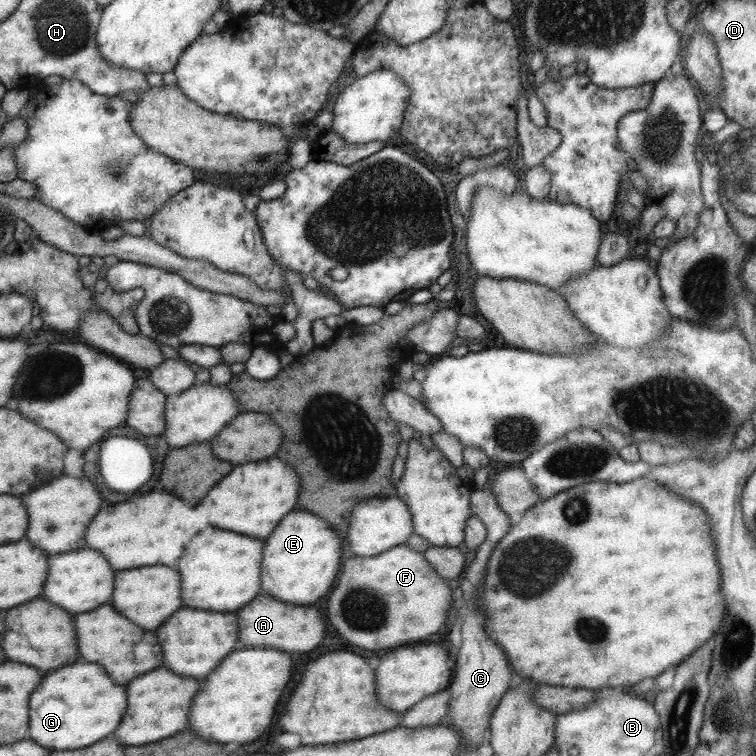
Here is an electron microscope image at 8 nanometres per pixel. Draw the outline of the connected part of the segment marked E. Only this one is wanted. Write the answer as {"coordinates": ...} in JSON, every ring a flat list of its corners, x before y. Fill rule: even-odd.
{"coordinates":[[304,510,290,511,266,540,261,560,261,592,286,604,314,604,332,590,334,580,342,568,342,541,340,534,336,534,336,530,321,516]]}

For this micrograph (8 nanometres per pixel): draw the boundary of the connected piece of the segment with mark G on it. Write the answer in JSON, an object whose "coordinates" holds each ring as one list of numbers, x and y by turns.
{"coordinates":[[92,662,64,666,46,674,30,696,30,737,50,751,86,748,120,726,126,706,126,688,112,682,102,666]]}

